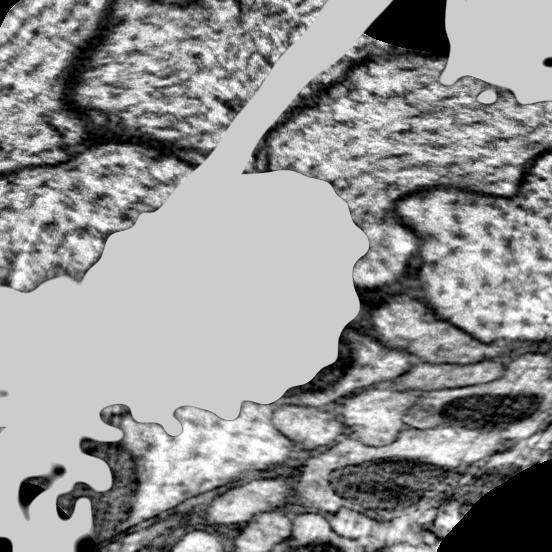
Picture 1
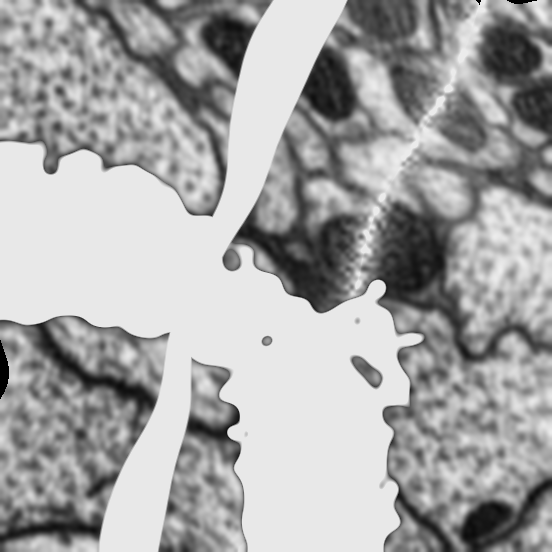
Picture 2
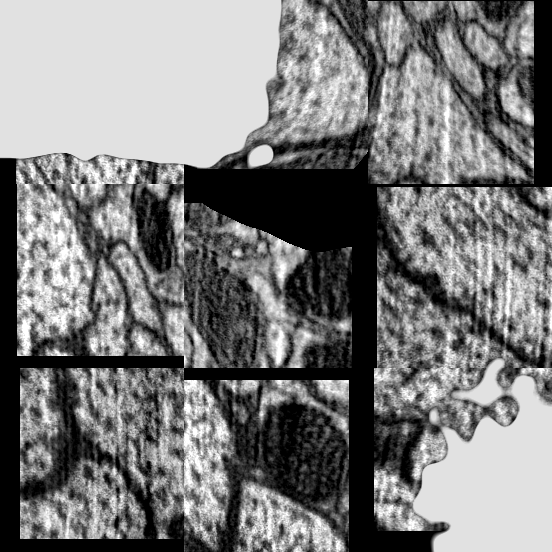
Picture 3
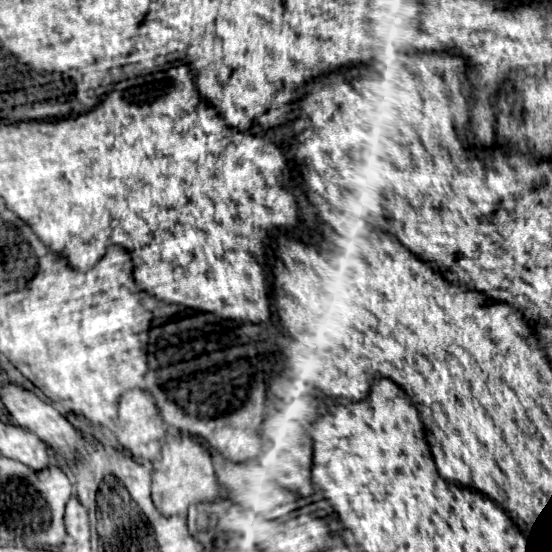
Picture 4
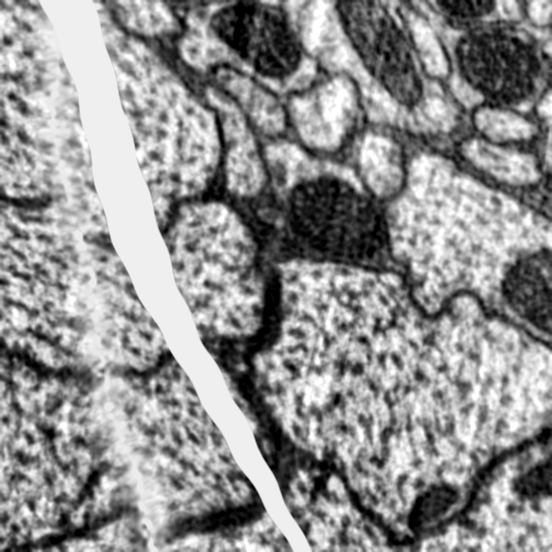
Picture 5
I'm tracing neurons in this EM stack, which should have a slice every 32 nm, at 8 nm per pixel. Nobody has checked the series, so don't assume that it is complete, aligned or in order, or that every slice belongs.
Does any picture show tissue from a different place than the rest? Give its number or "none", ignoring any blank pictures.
none

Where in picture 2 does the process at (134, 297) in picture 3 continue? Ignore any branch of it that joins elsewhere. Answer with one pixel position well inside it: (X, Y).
(314, 152)

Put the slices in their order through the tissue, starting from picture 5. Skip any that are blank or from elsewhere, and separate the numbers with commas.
5, 2, 1, 4, 3

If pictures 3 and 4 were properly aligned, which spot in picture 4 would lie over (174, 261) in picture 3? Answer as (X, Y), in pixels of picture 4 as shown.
(206, 546)

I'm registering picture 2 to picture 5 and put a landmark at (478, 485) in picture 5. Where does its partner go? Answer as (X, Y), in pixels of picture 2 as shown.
(526, 506)

